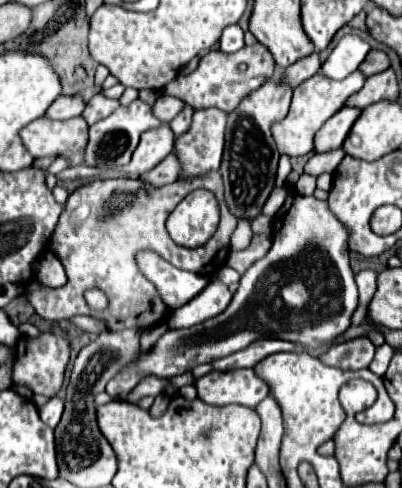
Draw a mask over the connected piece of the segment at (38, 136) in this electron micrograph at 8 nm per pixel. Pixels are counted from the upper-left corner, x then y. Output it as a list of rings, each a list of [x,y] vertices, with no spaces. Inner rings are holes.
[[[46,115],[28,123],[20,131],[22,145],[34,159],[40,157],[66,157],[70,167],[84,163],[84,151],[88,145],[88,123],[84,117],[68,121],[54,121]]]

